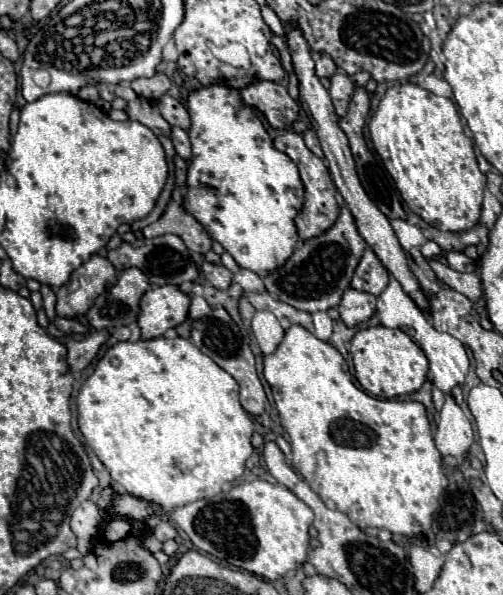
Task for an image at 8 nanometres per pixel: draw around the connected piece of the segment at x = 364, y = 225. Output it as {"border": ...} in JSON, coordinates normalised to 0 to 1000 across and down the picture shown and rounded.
{"border":[[[575,44],[571,50],[571,77],[575,77],[575,87],[579,87],[579,97],[583,97],[583,111],[586,111],[586,124],[594,128],[594,165],[598,165],[598,178],[610,192],[610,198],[618,202],[622,215],[630,218],[630,229],[634,229],[634,239],[638,239],[638,249],[646,255],[646,266],[654,269],[654,289],[658,289],[658,299],[662,299],[662,309],[670,313],[674,326],[682,329],[686,343],[694,346],[702,366],[706,366],[706,376],[710,376],[710,387],[714,393],[722,397],[722,403],[742,417],[742,424],[750,427],[750,434],[757,437],[757,444],[777,457],[777,464],[797,477],[801,491],[825,508],[825,514],[837,521],[837,524],[853,524],[853,504],[845,497],[845,491],[837,487],[833,481],[833,471],[825,467],[825,461],[817,457],[813,450],[813,437],[809,437],[809,424],[797,417],[793,403],[789,403],[789,393],[785,387],[777,383],[777,373],[765,366],[765,360],[738,339],[738,333],[730,329],[730,323],[722,319],[714,299],[710,299],[710,286],[706,286],[706,269],[698,262],[698,252],[694,252],[694,239],[690,239],[690,229],[686,222],[674,215],[674,195],[666,192],[666,182],[658,175],[658,161],[654,155],[638,145],[634,131],[626,128],[626,108],[618,101],[618,87],[614,87],[614,77],[606,71],[606,64],[598,61],[598,50],[590,44]]]}

